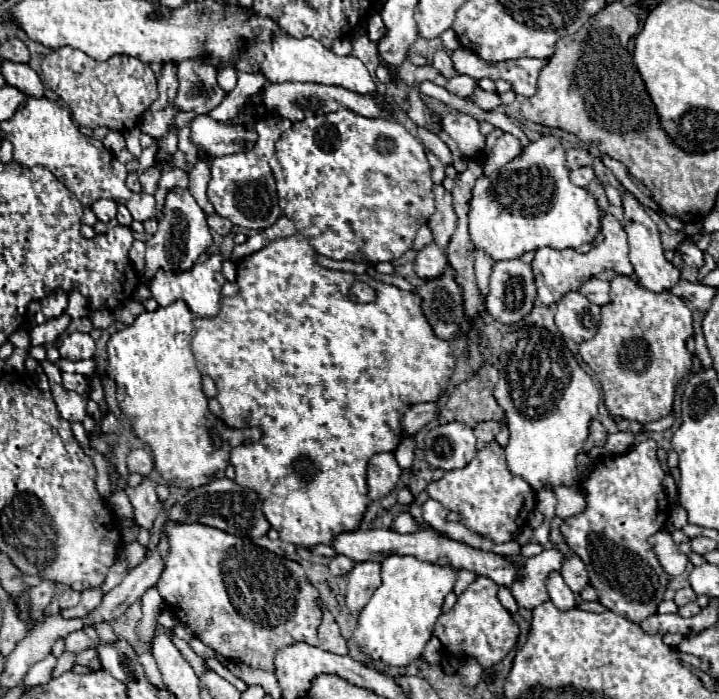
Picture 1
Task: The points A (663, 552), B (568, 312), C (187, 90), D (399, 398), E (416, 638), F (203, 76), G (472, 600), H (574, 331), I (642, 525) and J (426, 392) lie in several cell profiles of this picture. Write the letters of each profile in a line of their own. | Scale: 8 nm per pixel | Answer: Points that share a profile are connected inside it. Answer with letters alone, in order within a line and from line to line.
A
B H
C F
D J
E
G
I

